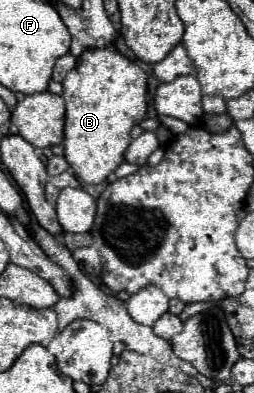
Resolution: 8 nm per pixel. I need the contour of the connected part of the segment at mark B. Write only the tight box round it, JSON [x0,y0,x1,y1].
[63,47,147,184]

